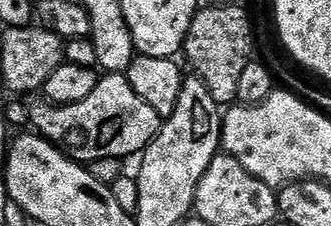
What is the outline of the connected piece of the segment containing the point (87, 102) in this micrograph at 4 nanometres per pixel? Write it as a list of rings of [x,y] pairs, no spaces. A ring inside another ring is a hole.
[[[125,74],[102,75],[98,79],[95,90],[91,90],[91,94],[83,98],[83,102],[56,105],[50,104],[44,98],[38,100],[38,104],[35,102],[29,104],[30,125],[45,139],[51,141],[56,148],[61,149],[70,160],[78,161],[86,166],[99,158],[115,158],[124,161],[125,156],[135,155],[136,157],[144,153],[145,147],[157,137],[157,132],[163,123],[162,116],[155,114],[155,110],[151,110],[151,106],[147,106],[147,102],[143,102],[143,98],[135,94],[135,90],[131,90],[131,82]]]

